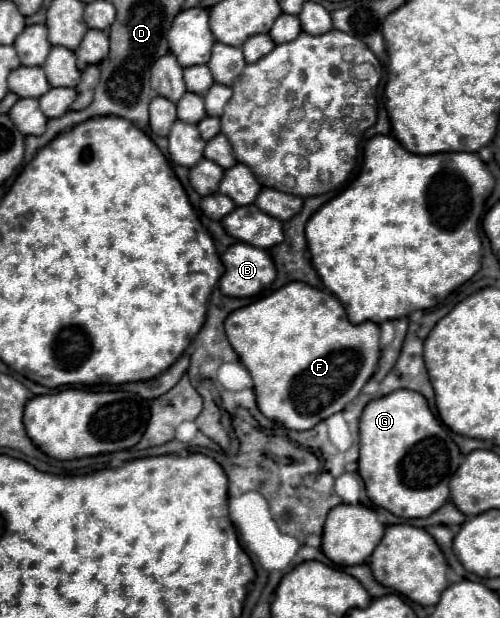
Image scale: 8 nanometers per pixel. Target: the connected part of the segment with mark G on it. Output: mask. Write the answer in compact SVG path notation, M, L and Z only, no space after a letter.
M398 389L380 399L372 399L364 407L360 417L358 473L374 505L404 519L428 517L448 501L448 481L458 469L460 459L458 445L420 393Z

